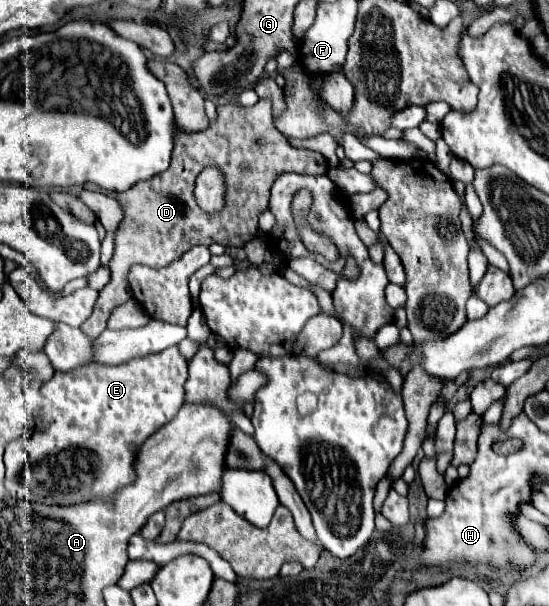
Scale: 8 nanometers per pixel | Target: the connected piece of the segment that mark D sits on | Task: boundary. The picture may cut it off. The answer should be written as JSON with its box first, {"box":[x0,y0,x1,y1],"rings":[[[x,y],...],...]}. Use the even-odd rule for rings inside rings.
{"box":[83,100,327,338],"rings":[[[259,100],[251,108],[243,108],[243,106],[235,106],[235,104],[219,106],[217,108],[217,122],[211,122],[209,128],[203,130],[203,132],[187,134],[187,132],[177,130],[175,132],[175,148],[173,148],[173,156],[171,156],[171,166],[165,172],[153,176],[151,180],[137,182],[133,188],[129,188],[125,192],[117,192],[117,194],[101,190],[95,184],[85,184],[83,186],[85,190],[97,190],[97,192],[105,192],[107,196],[115,196],[121,202],[121,206],[125,208],[125,220],[121,222],[121,228],[117,230],[117,236],[115,236],[115,254],[113,254],[113,260],[109,264],[109,268],[111,268],[111,282],[105,286],[105,290],[99,292],[99,300],[97,300],[95,310],[89,316],[89,320],[85,320],[83,332],[89,338],[97,338],[107,328],[107,320],[109,320],[111,312],[117,306],[121,306],[127,300],[131,300],[129,286],[127,286],[127,272],[129,272],[131,264],[169,266],[173,260],[179,260],[189,248],[193,248],[197,244],[211,246],[211,244],[217,242],[217,244],[223,244],[223,246],[243,248],[247,242],[255,240],[257,238],[259,214],[269,210],[269,190],[271,190],[271,184],[273,184],[275,176],[281,174],[281,172],[326,175],[327,160],[319,152],[291,146],[289,140],[281,132],[277,132],[277,128],[273,126],[271,102],[269,100]],[[207,166],[217,166],[221,170],[223,178],[225,178],[225,206],[217,214],[207,214],[205,210],[201,210],[199,204],[195,202],[195,194],[193,194],[195,180],[201,174],[201,170],[207,168]]]}

